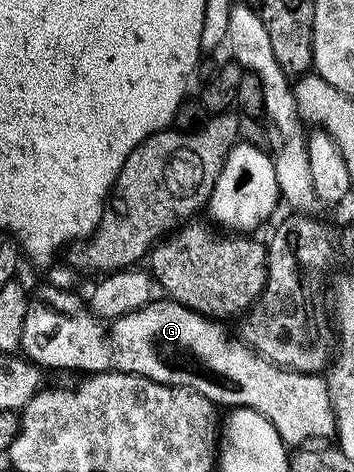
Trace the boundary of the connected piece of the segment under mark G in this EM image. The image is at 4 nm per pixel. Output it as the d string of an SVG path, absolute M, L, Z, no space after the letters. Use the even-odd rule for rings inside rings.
M41 287L37 295L41 298L41 308L30 306L20 350L31 350L33 335L37 335L42 343L40 362L46 368L141 375L167 386L185 387L225 409L250 407L270 419L289 445L325 441L334 434L332 403L326 380L320 374L277 366L240 338L232 339L220 322L205 318L183 304L168 297L158 298L116 320L112 335L105 328L106 320L94 316L79 296L57 287Z

